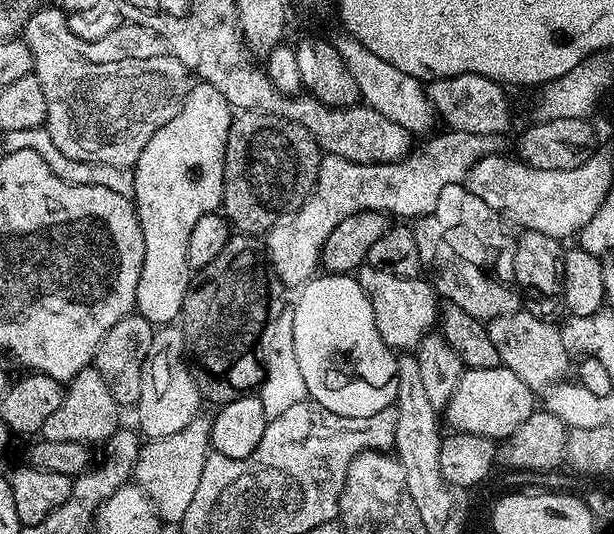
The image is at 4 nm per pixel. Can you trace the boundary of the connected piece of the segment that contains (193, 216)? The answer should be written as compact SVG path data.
M205 82L190 86L185 96L183 109L175 113L172 121L167 121L139 157L132 169L135 181L135 193L132 200L137 208L137 216L143 229L145 242L145 267L141 270L141 283L137 287L136 310L148 323L160 325L169 323L182 314L185 298L189 296L191 282L188 263L188 242L192 230L199 219L216 212L222 206L224 197L224 157L228 143L228 130L234 118L234 112L217 88Z

